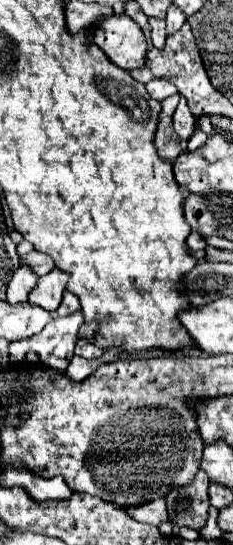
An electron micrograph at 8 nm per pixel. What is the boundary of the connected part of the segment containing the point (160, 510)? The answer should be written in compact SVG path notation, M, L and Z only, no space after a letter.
M158 498L154 502L148 502L148 504L142 504L142 506L136 506L136 508L126 508L126 512L132 518L136 518L138 522L146 522L146 524L152 524L152 526L160 526L162 522L172 522L172 518L168 516L164 498Z

